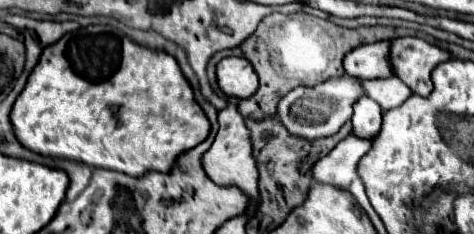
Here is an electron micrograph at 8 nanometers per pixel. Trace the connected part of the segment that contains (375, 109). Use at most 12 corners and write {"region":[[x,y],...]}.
{"region":[[368,96],[354,104],[352,134],[374,138],[382,108]]}

